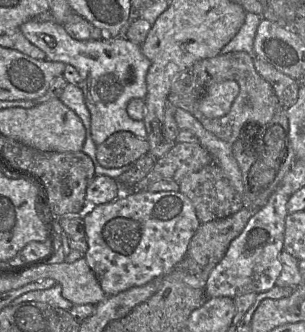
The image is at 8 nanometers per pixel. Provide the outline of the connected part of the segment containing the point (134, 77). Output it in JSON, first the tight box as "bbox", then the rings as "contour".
{"bbox":[20,19,150,145],"contour":[[[31,19],[24,22],[20,30],[30,43],[45,53],[45,60],[70,64],[79,72],[82,78],[81,90],[91,116],[91,136],[97,145],[117,131],[129,131],[141,139],[147,139],[143,120],[130,118],[126,110],[131,99],[144,99],[147,94],[146,75],[150,61],[142,53],[140,45],[125,36],[76,40],[54,21]]]}

